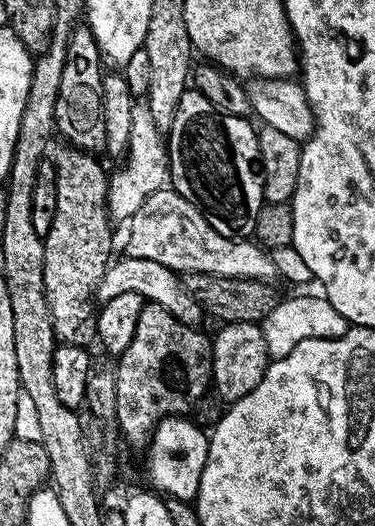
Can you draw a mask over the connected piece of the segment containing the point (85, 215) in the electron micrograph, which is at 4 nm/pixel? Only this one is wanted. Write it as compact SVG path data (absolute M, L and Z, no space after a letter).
M61 145L55 151L51 155L55 169L55 217L51 221L51 229L43 236L43 285L57 342L89 347L97 338L97 321L94 312L89 312L89 302L93 295L95 299L98 294L101 278L111 259L109 254L113 251L114 224L109 217L109 205L105 202L109 192L109 175L101 168L101 163L97 160L100 158L96 154L81 151L72 145Z

